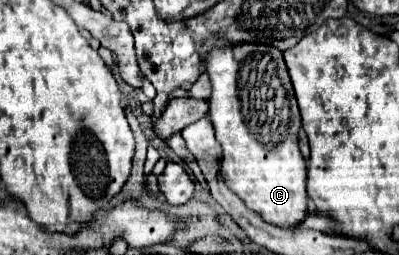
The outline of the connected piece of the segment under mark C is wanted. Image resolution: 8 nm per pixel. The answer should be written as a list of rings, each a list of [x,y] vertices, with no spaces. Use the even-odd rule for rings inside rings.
[[[241,44],[241,46],[233,46],[233,48],[215,48],[213,52],[207,54],[205,64],[207,64],[207,74],[211,78],[211,84],[213,84],[213,94],[211,94],[211,100],[209,100],[209,118],[213,122],[217,142],[223,148],[221,176],[223,176],[225,184],[245,202],[245,206],[249,210],[261,214],[261,218],[265,218],[265,222],[269,222],[273,226],[281,226],[281,228],[295,228],[297,222],[301,222],[301,218],[305,218],[305,214],[307,214],[307,192],[305,192],[307,166],[305,166],[305,160],[303,160],[303,156],[299,152],[299,140],[297,140],[297,132],[301,128],[301,116],[299,116],[297,100],[295,100],[295,94],[293,94],[291,78],[287,74],[287,66],[285,66],[281,50],[277,50],[275,46],[265,46],[265,44]]]

